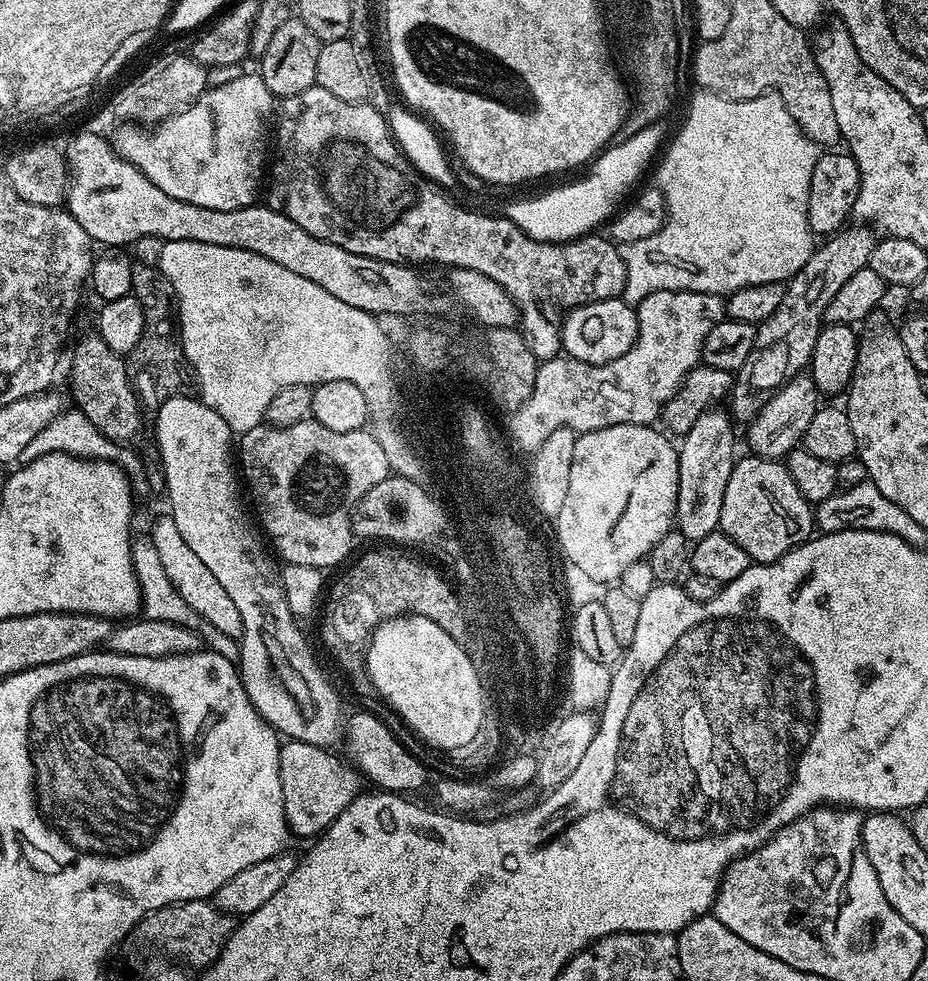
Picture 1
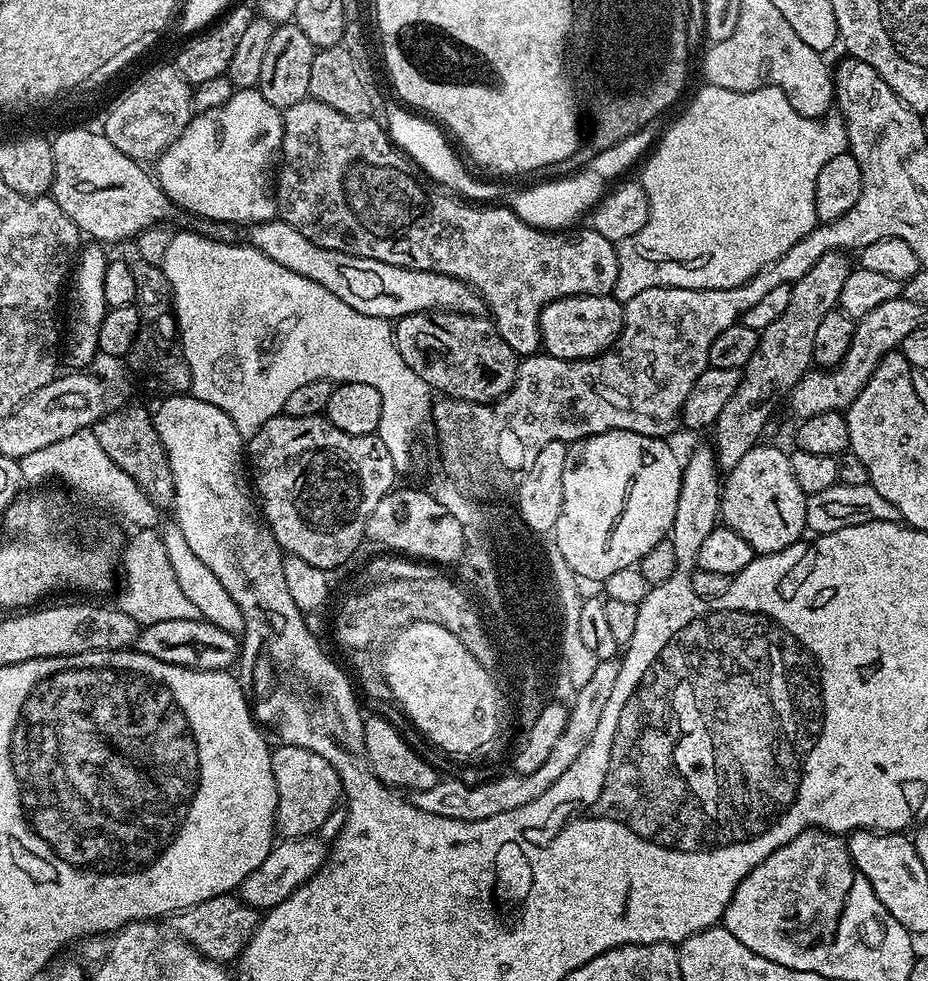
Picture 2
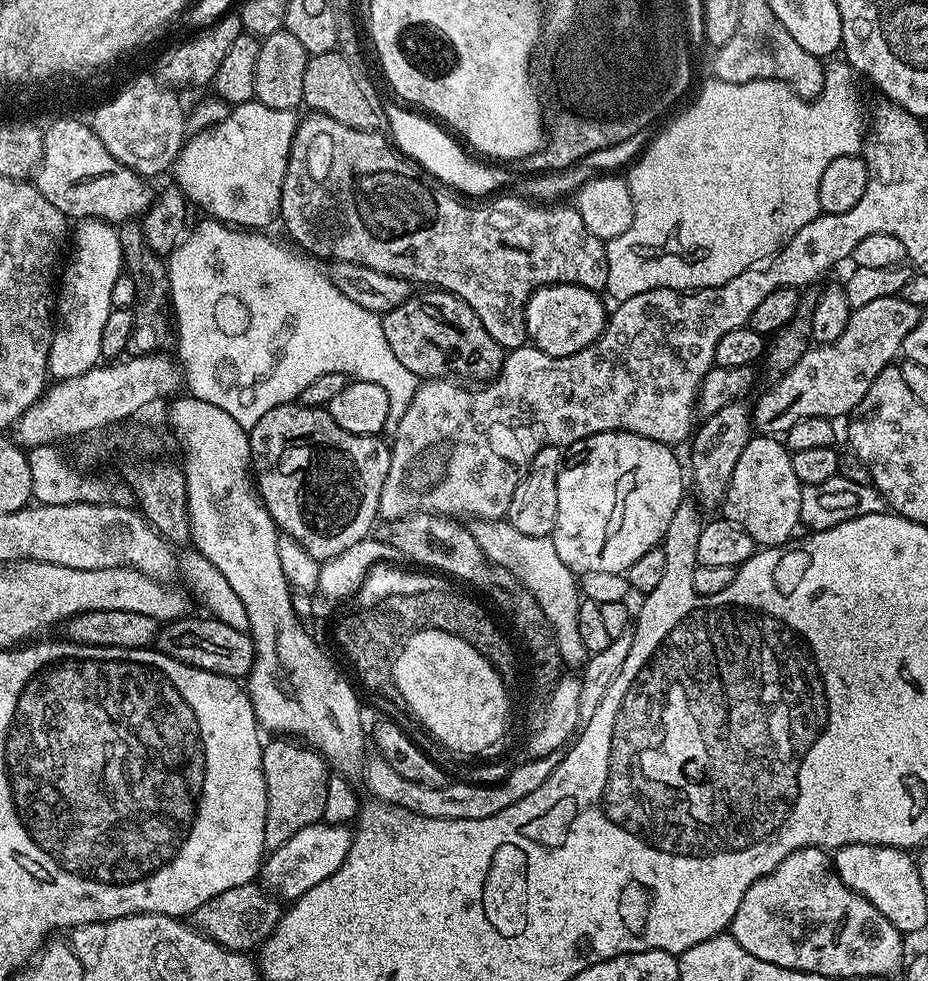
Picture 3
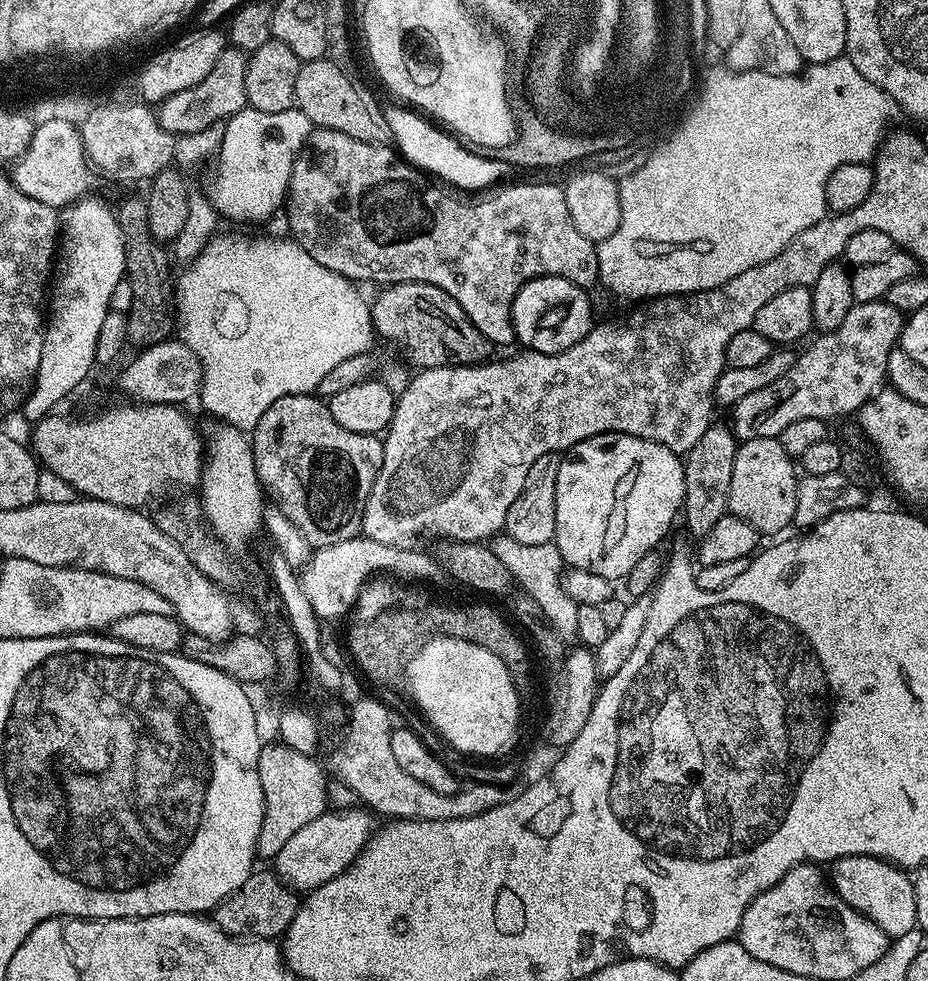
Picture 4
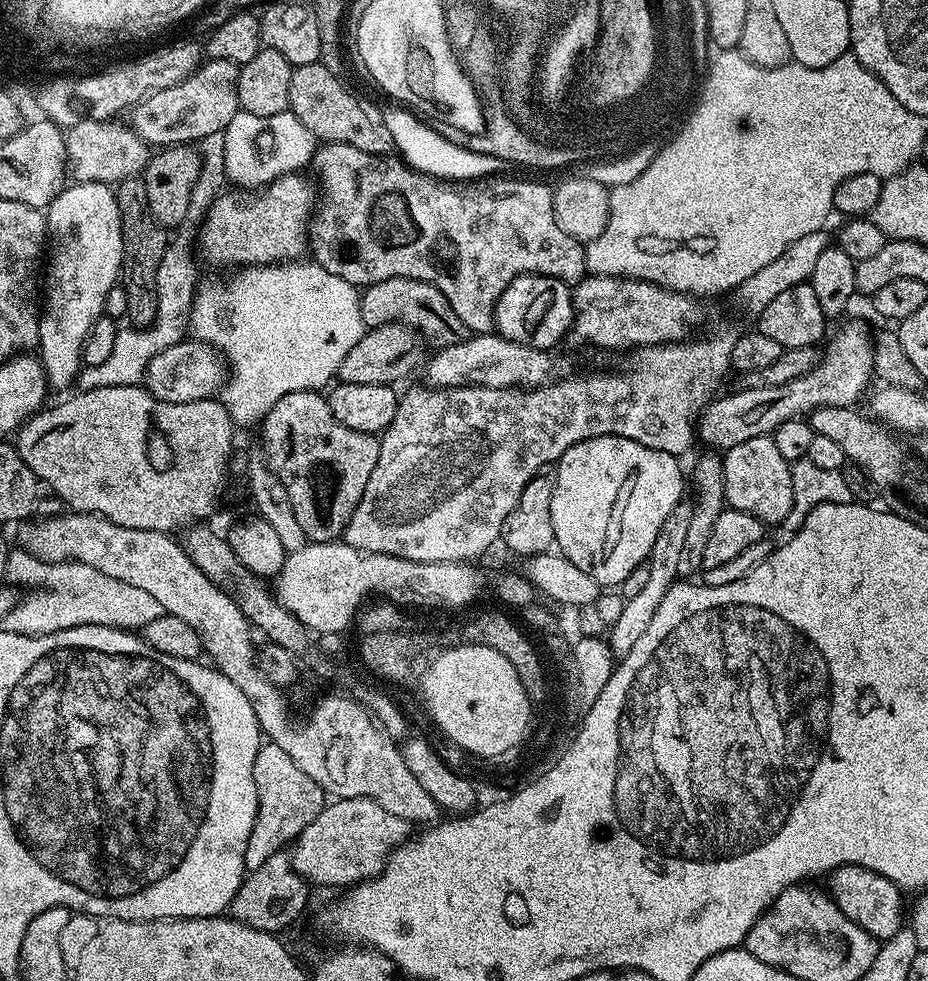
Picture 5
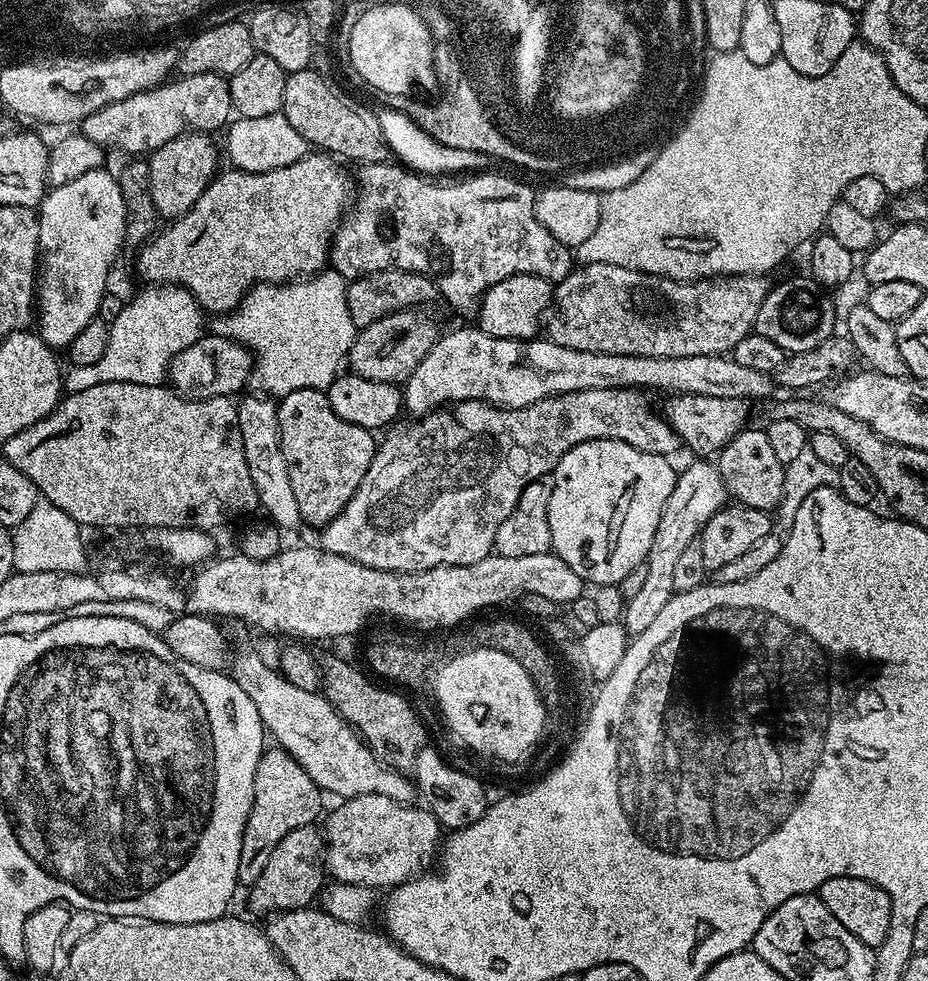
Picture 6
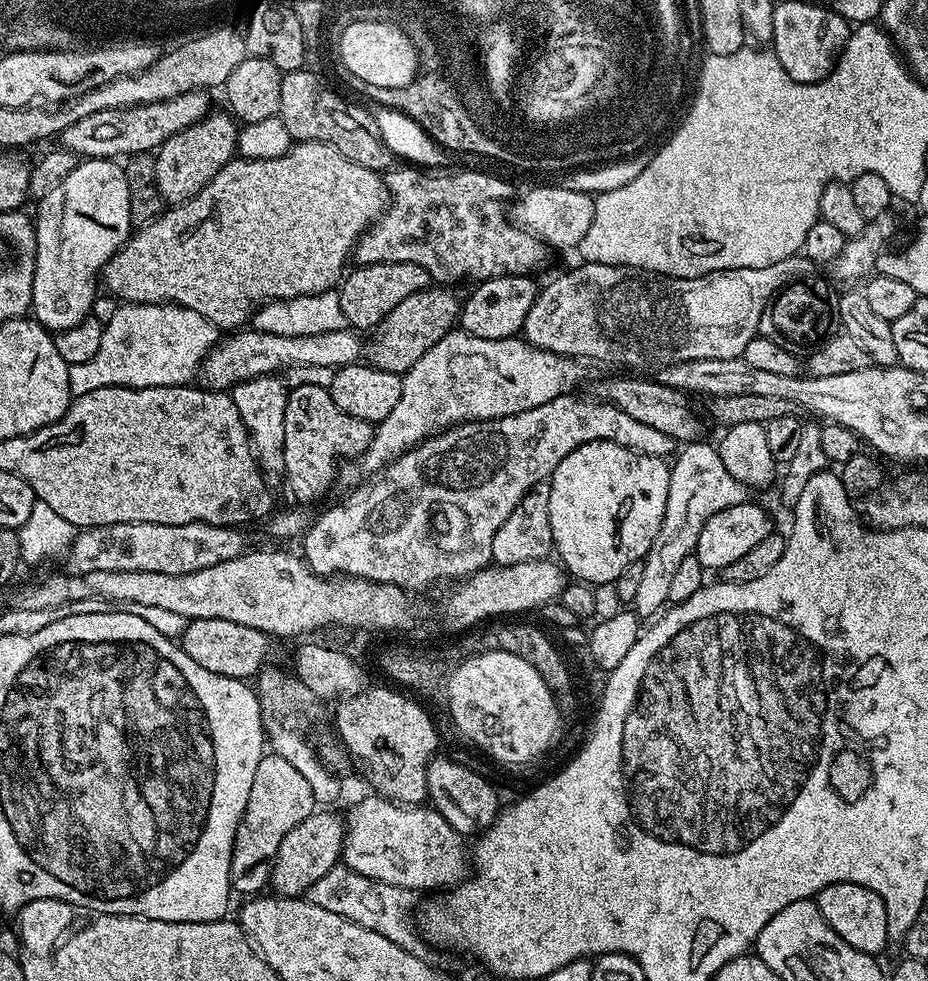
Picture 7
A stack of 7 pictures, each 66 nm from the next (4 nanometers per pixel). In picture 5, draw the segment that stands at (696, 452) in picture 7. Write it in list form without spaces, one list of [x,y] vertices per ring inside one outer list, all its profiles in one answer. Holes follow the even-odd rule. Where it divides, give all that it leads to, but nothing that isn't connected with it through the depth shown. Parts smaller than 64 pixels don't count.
[[[681,502],[662,522],[662,530],[658,530],[658,538],[654,538],[654,546],[650,550],[647,558],[647,564],[650,566],[650,575],[640,593],[625,599],[622,606],[622,614],[618,622],[614,622],[607,629],[606,639],[608,647],[612,649],[612,655],[616,658],[622,658],[630,654],[630,650],[642,638],[642,634],[650,627],[650,622],[654,618],[654,610],[658,610],[658,602],[666,598],[666,590],[670,590],[672,585],[678,580],[678,561],[682,545],[686,539],[686,530],[690,530],[690,514],[692,513],[692,504]]]

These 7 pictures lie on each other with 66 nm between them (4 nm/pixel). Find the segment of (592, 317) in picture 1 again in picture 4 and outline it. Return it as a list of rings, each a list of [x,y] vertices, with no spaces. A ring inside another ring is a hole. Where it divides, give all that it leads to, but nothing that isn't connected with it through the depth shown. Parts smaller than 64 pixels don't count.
[[[539,276],[530,282],[526,282],[518,290],[518,294],[512,303],[512,330],[517,341],[524,343],[523,347],[530,352],[542,354],[558,354],[565,352],[570,346],[574,346],[594,326],[592,320],[592,304],[588,301],[589,293],[579,288],[574,282],[557,276]]]

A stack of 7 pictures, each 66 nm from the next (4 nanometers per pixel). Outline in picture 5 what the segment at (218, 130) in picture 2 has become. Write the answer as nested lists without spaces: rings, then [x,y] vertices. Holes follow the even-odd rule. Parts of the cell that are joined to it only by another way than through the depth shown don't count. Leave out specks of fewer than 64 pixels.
[[[238,114],[231,122],[229,122],[225,131],[225,174],[227,176],[227,183],[229,185],[235,186],[240,190],[259,190],[266,188],[268,187],[268,183],[274,182],[278,178],[299,173],[301,171],[300,164],[307,165],[312,155],[315,154],[317,147],[318,141],[316,135],[314,135],[313,132],[308,132],[306,130],[306,126],[302,126],[298,122],[298,118],[296,116],[285,114],[283,116],[271,116],[270,118],[262,118],[262,114],[256,114],[255,116]]]

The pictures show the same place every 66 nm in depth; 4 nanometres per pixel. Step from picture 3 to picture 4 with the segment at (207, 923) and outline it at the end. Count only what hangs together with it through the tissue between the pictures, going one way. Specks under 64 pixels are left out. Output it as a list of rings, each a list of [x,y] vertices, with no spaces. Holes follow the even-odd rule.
[[[253,871],[250,878],[246,878],[246,882],[242,882],[242,886],[238,886],[238,890],[233,896],[227,896],[224,901],[214,910],[214,919],[218,927],[228,936],[239,936],[241,938],[251,938],[253,940],[276,940],[283,937],[284,931],[290,926],[290,922],[294,922],[294,914],[300,908],[300,900],[297,893],[289,888],[275,871],[260,872]]]

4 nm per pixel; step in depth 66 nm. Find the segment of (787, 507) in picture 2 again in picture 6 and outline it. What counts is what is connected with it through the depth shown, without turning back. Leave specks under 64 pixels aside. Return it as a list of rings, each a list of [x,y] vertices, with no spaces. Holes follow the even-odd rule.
[[[763,427],[745,428],[718,453],[720,477],[729,497],[737,505],[757,508],[767,513],[771,513],[780,504],[784,486],[784,466],[785,464],[778,462],[778,457],[774,455],[770,438]]]

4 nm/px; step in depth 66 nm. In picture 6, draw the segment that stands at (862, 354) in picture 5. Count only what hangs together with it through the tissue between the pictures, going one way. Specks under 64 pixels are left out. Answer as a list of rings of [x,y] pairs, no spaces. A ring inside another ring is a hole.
[[[681,392],[667,397],[668,405],[662,408],[662,415],[668,425],[680,435],[680,443],[689,448],[696,458],[715,457],[739,432],[749,427],[749,401],[742,398],[710,398],[706,394]]]

